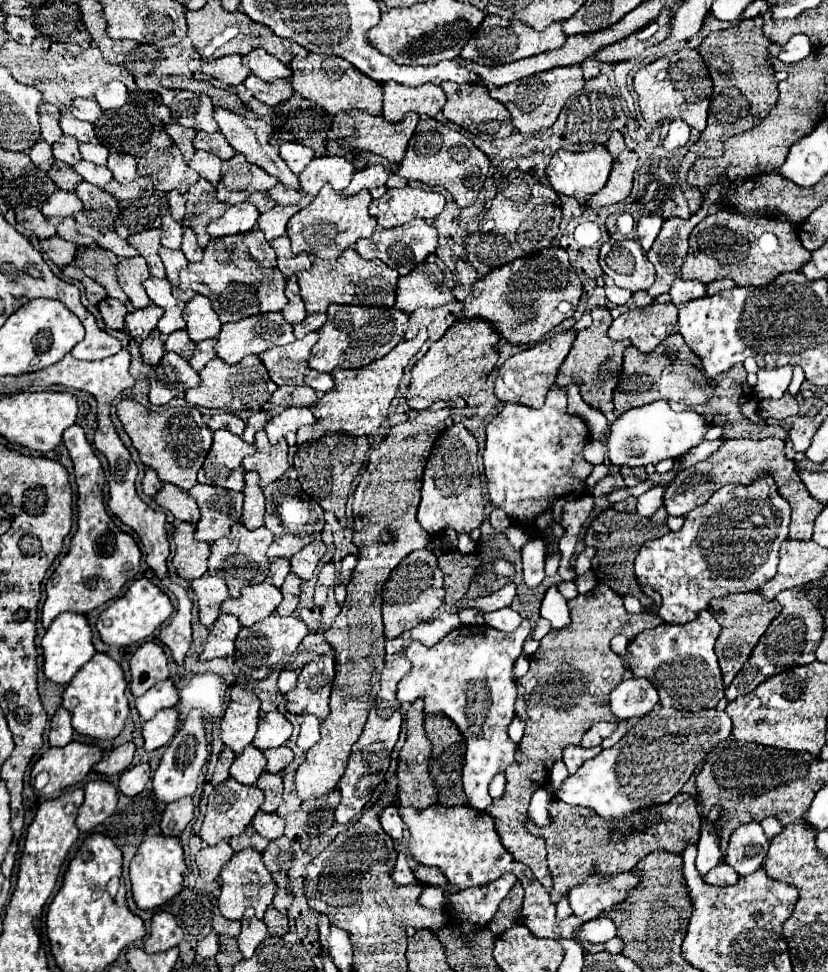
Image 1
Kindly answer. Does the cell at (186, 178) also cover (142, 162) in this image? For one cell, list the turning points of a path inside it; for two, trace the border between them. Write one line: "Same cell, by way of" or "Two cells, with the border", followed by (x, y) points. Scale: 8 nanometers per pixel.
Same cell, by way of (174, 168)

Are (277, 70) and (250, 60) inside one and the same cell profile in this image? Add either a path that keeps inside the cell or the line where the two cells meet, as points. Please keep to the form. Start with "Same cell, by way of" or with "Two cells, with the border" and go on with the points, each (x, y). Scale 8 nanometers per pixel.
Same cell, by way of (264, 63)

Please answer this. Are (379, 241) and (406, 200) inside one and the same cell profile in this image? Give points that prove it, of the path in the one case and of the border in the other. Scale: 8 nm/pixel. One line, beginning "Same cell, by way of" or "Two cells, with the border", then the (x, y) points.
Two cells, with the border (378, 226), (381, 226), (383, 229), (392, 229), (393, 227), (406, 225), (413, 219), (418, 218), (433, 222)

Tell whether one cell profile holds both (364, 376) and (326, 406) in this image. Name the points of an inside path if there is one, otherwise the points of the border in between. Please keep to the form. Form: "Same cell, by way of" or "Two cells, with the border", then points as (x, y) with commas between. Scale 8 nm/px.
Same cell, by way of (340, 405)

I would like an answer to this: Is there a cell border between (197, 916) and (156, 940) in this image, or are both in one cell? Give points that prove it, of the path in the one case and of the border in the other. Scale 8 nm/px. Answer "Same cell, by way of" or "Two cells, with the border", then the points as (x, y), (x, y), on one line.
Two cells, with the border (167, 911), (173, 914), (175, 921), (179, 924), (179, 927), (183, 928), (184, 933)

